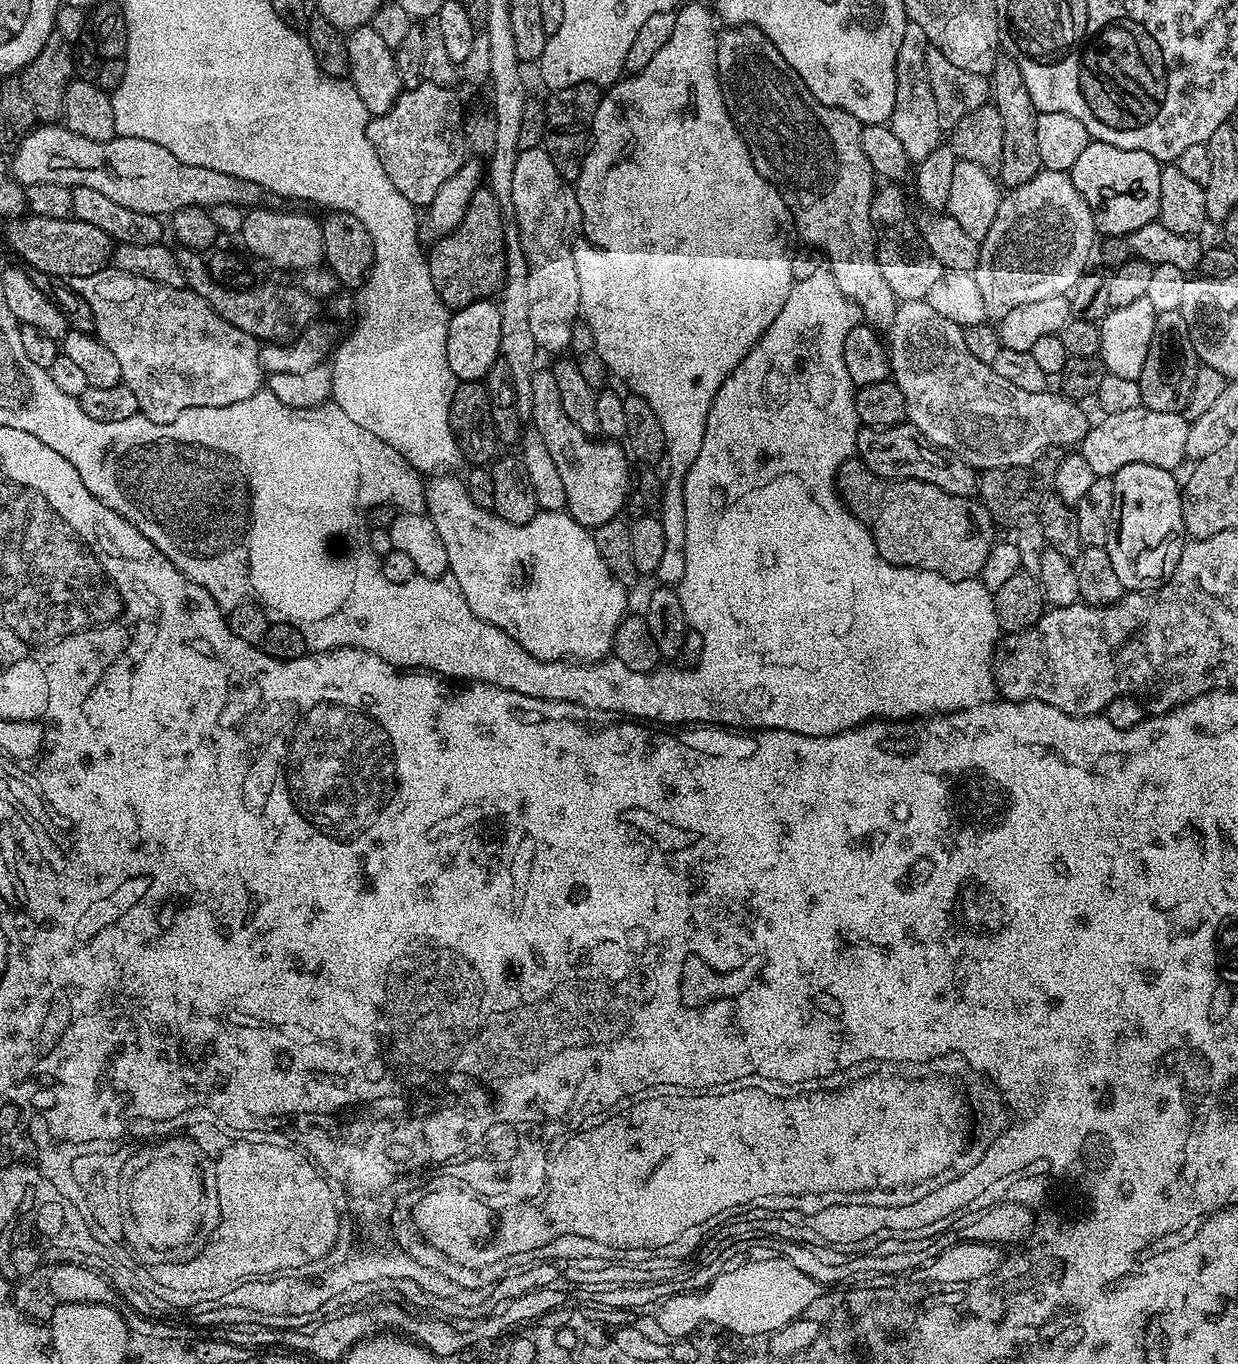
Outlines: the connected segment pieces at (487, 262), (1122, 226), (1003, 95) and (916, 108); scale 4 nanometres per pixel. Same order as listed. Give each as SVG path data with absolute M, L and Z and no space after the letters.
M481 186L470 198L466 206L466 214L462 222L453 232L447 236L441 236L435 241L436 244L427 253L428 269L430 278L434 282L434 290L442 298L442 302L448 305L449 309L455 310L466 306L475 300L486 300L495 297L504 286L504 271L506 270L506 254L504 253L504 228L506 217L500 212L500 206L495 200L494 194L487 186Z
M1092 140L1082 150L1071 170L1072 181L1090 206L1097 233L1104 238L1129 236L1134 230L1153 223L1160 214L1161 161L1146 150L1122 150L1101 140Z
M1001 55L996 59L996 65L990 77L990 100L995 104L998 114L1002 114L1002 162L998 169L998 180L1005 189L1011 190L1030 182L1042 170L1040 167L1040 155L1038 154L1038 137L1036 129L1036 107L1030 98L1030 90L1026 90L1026 81L1022 78L1022 70L1010 59Z
M909 23L902 30L902 46L898 46L896 59L896 97L890 126L913 162L926 158L926 154L930 154L930 150L942 142L938 102L934 102L934 90L930 90L930 74L926 74L926 50L929 47L921 27Z

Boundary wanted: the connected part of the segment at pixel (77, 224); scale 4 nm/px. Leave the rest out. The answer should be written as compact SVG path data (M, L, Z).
M25 214L9 219L7 224L8 229L5 230L4 236L8 239L9 246L25 260L23 263L31 271L71 278L98 274L109 267L114 241L102 234L98 226L90 226L90 222L82 222L75 218L42 218Z

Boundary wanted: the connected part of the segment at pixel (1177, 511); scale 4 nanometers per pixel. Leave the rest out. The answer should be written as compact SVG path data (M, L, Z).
M1134 462L1130 466L1122 466L1122 470L1118 470L1112 477L1114 482L1114 518L1112 519L1112 529L1110 530L1110 538L1107 542L1108 553L1110 554L1110 563L1114 565L1114 571L1118 573L1118 582L1122 582L1122 586L1130 592L1151 592L1154 588L1160 588L1166 581L1172 577L1174 570L1178 566L1178 562L1182 558L1182 550L1186 543L1186 533L1184 523L1182 522L1182 488L1171 471L1158 466L1146 466L1146 462Z

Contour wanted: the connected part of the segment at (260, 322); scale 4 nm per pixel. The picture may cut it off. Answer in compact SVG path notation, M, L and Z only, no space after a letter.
M189 248L175 249L178 270L182 270L182 278L191 292L198 293L209 306L230 326L238 326L238 330L246 330L255 340L261 342L288 342L297 331L307 328L317 319L317 297L311 296L303 286L296 288L292 284L260 284L246 288L223 288L210 274L205 257Z

